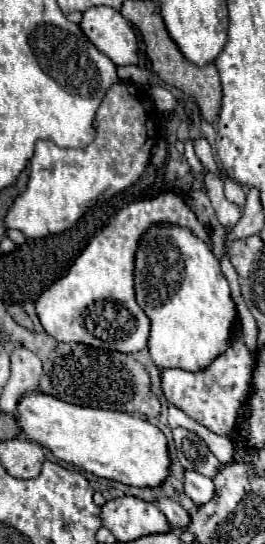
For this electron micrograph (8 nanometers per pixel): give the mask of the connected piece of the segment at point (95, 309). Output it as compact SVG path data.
M175 192L151 200L133 202L121 208L115 218L87 244L73 262L67 276L47 288L35 302L37 316L49 336L59 342L81 342L95 348L117 352L141 352L149 340L151 322L135 300L135 254L143 234L151 226L185 226L197 238L213 248L209 232L187 206L185 198Z

